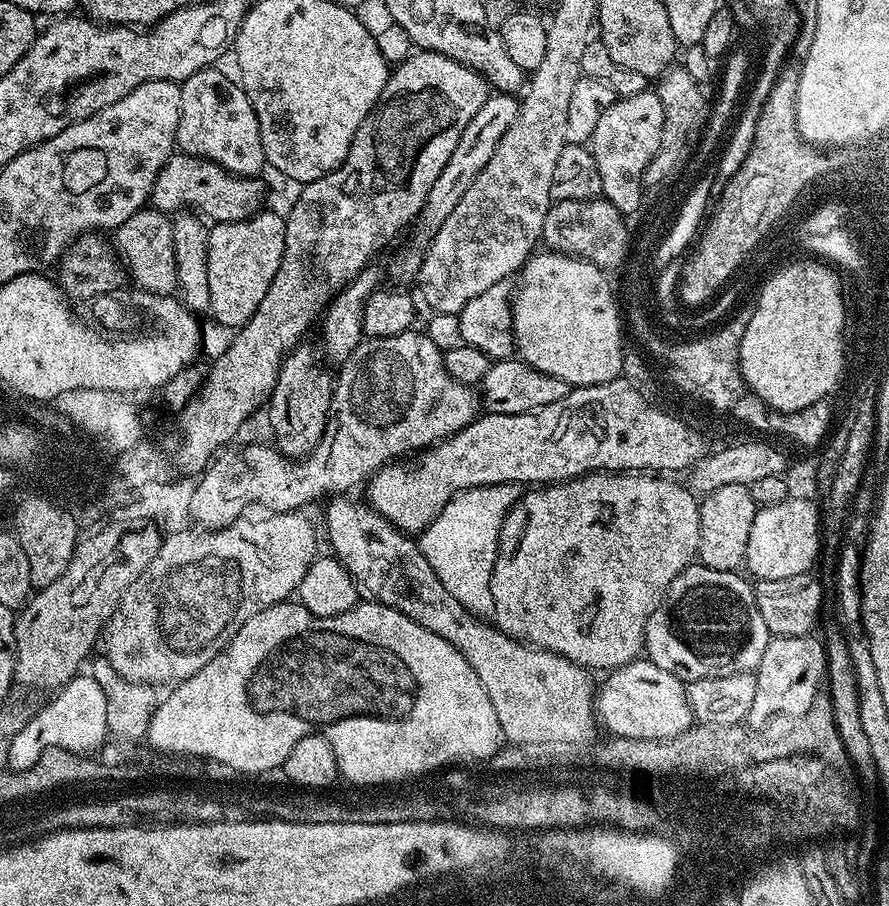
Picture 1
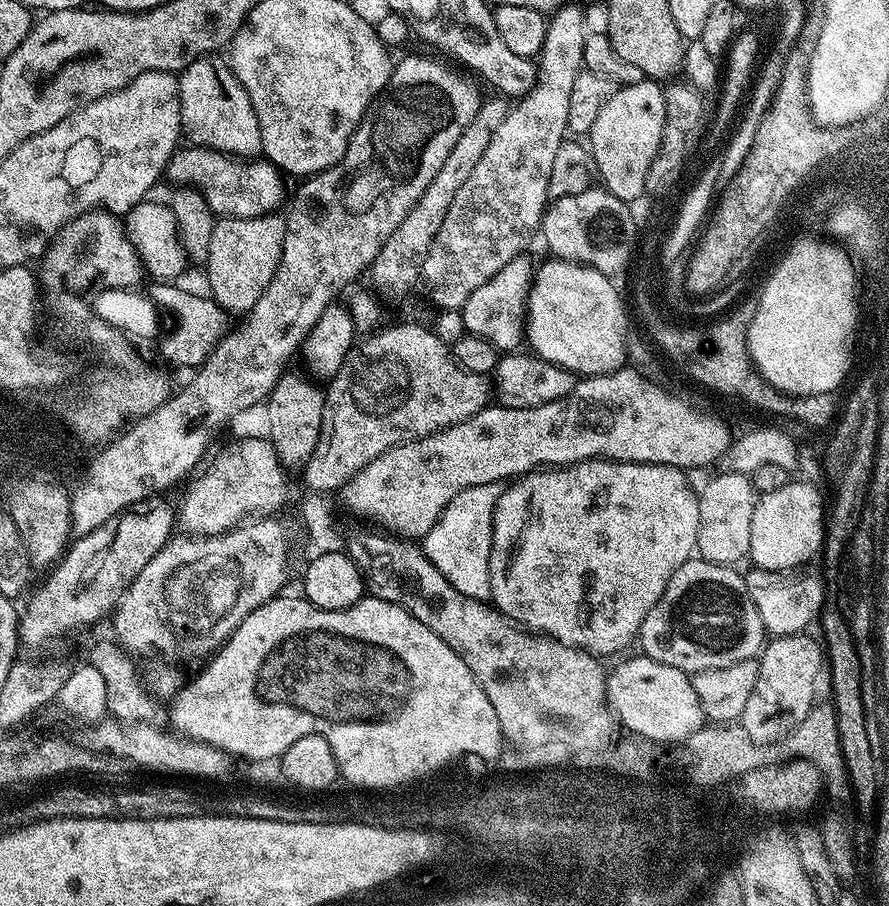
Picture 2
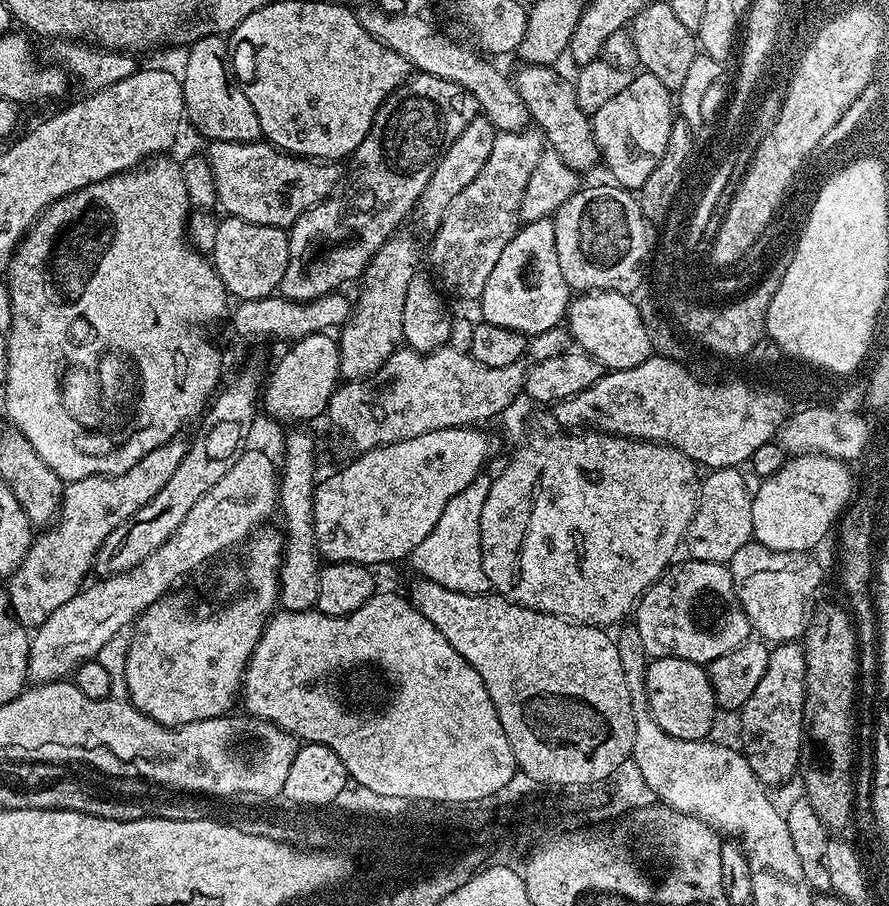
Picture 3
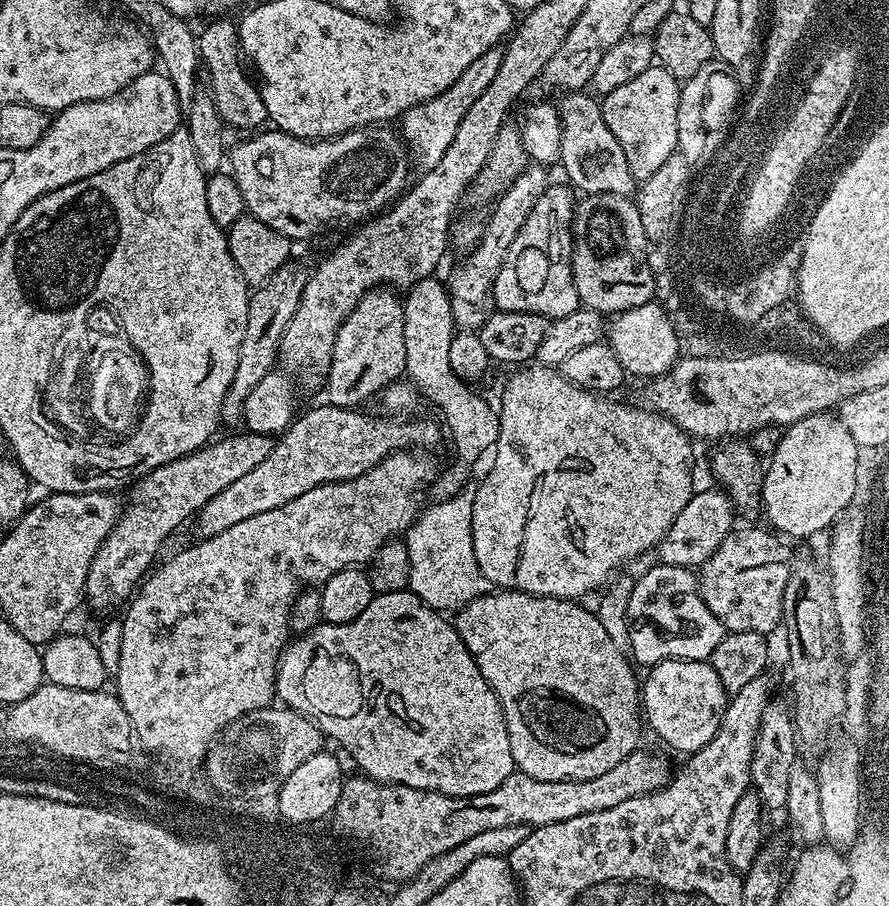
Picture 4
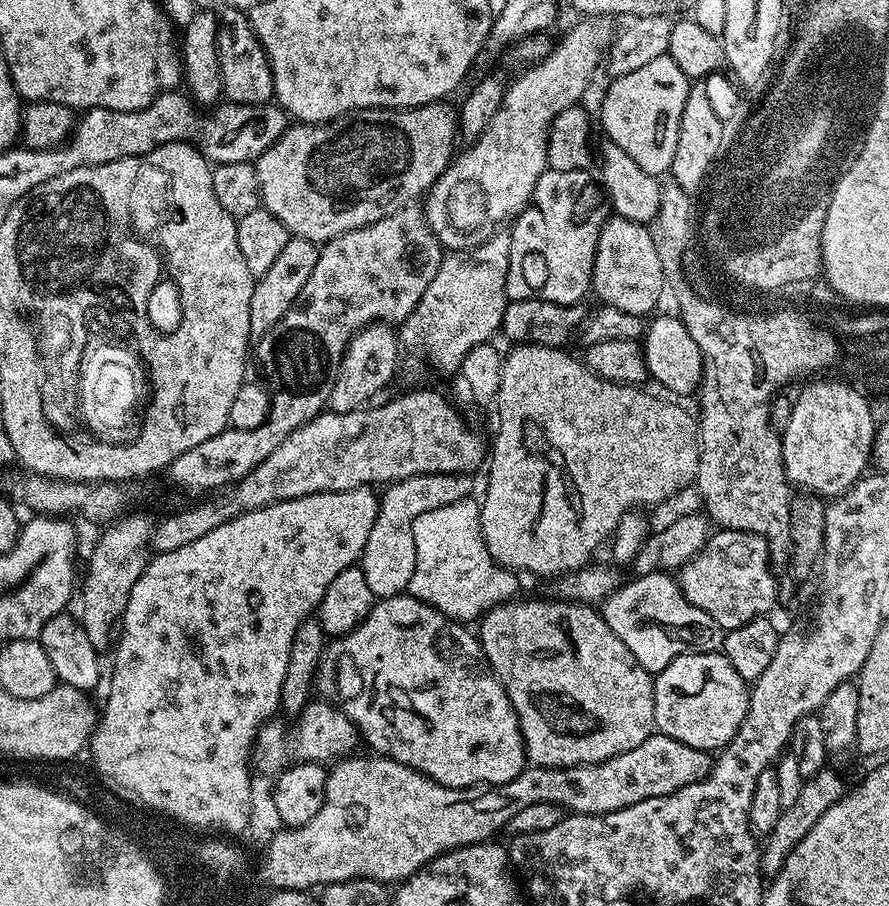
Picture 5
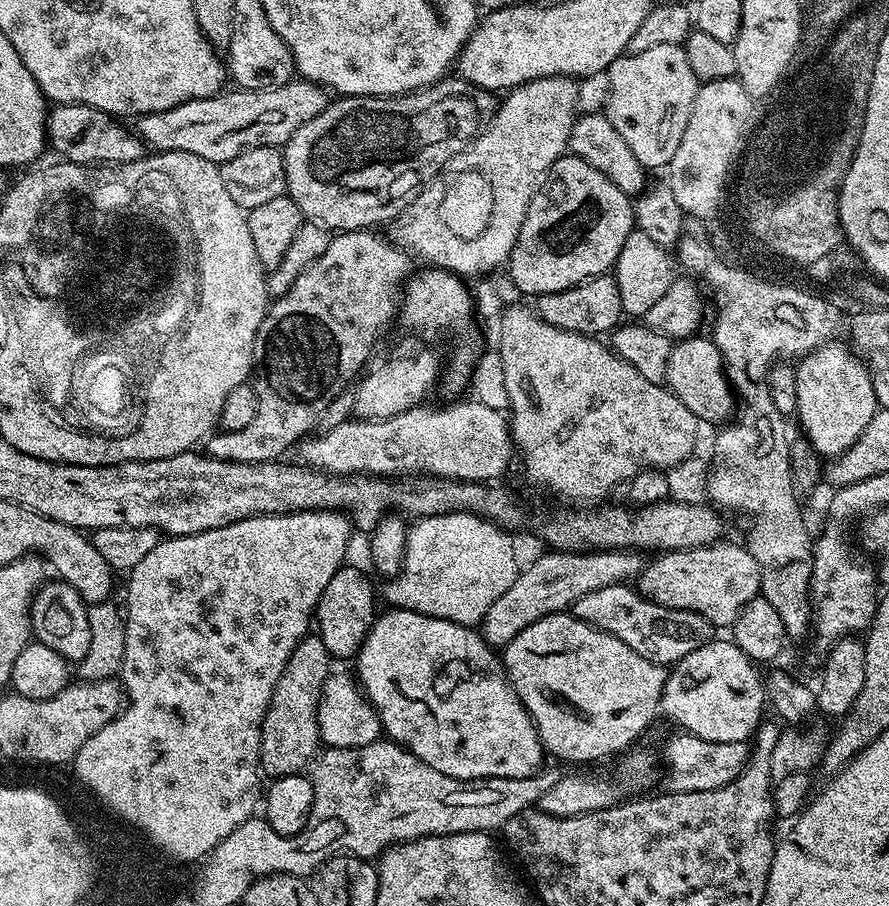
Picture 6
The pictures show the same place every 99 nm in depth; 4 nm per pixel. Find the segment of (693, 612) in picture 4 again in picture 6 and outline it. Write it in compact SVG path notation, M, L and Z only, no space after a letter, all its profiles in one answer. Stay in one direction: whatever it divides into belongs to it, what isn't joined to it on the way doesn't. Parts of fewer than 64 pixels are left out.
M611 584L602 590L594 590L594 594L578 598L570 611L577 619L626 642L626 646L642 654L642 658L650 658L650 662L665 666L676 664L686 658L686 654L706 646L714 639L714 625L702 614L663 608L661 604L641 596L635 587L628 584Z

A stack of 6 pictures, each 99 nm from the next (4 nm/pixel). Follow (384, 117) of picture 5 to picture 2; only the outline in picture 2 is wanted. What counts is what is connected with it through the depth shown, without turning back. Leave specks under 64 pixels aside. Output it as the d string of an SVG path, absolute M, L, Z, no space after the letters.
M195 146L181 147L173 152L166 169L167 179L176 181L180 186L191 186L206 198L210 210L217 217L254 218L266 216L277 211L284 200L284 180L279 168L269 164L267 159L252 158L245 162L243 159L219 152L213 148L198 148Z

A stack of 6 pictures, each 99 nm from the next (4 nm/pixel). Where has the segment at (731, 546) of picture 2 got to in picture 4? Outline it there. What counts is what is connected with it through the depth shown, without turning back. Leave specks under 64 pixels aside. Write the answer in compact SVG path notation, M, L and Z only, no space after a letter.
M711 486L705 492L693 491L690 502L682 506L682 514L674 518L670 530L660 539L658 545L659 563L670 566L682 566L683 568L699 569L722 546L722 538L730 534L734 527L732 519L738 516L737 509L732 507L732 500L728 493L719 487Z

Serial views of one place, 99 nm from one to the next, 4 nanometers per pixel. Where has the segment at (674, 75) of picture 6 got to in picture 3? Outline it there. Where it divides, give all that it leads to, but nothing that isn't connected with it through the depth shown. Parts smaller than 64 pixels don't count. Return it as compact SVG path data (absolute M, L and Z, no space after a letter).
M641 71L633 75L630 86L626 86L618 98L610 98L610 102L603 104L602 110L591 113L590 119L603 167L608 167L609 174L613 176L609 177L619 187L638 190L654 166L658 166L666 150L666 142L670 142L674 96L666 86L662 86L662 82L658 82L658 78Z

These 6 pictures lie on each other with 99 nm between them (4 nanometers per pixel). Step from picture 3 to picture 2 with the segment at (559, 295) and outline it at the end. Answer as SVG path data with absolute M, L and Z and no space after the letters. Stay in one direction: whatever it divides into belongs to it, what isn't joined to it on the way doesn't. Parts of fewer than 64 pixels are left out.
M524 254L515 256L510 263L502 266L502 270L498 270L498 274L490 278L490 282L478 286L478 290L470 294L462 309L465 333L486 338L504 354L519 349L516 347L520 343L523 345L526 340L528 294L532 291L534 279L534 264L531 264L526 257Z

